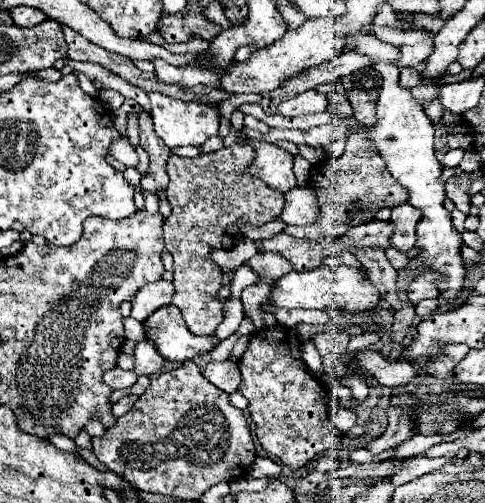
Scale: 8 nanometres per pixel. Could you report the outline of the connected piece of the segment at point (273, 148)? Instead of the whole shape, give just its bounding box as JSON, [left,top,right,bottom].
[238,131,296,193]

